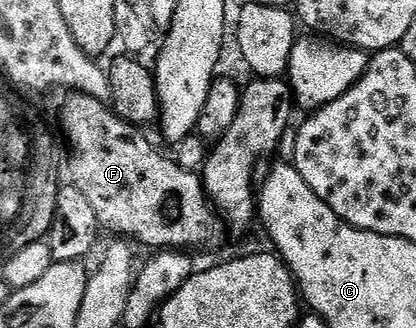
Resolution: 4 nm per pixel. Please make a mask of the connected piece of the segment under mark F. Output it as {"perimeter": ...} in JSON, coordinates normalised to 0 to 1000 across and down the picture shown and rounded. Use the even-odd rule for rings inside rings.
{"perimeter":[[[195,280],[156,293],[163,296],[144,329],[144,390],[173,460],[171,558],[216,613],[216,631],[252,710],[279,707],[269,713],[329,747],[349,744],[356,762],[464,762],[505,741],[526,713],[531,674],[490,588],[488,546],[471,524],[447,518],[421,485],[404,479],[401,488],[337,405],[344,399],[329,381],[296,366],[252,308]]]}

